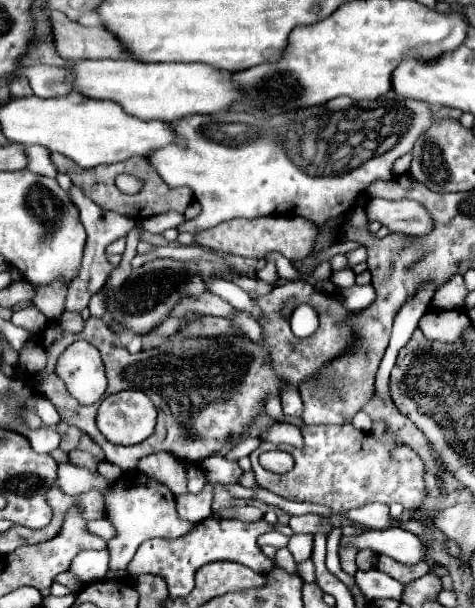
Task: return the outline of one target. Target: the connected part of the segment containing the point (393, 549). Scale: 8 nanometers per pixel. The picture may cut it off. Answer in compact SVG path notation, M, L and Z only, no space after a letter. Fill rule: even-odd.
M389 527L383 531L365 529L357 537L341 537L339 545L355 547L359 551L373 549L375 553L389 555L403 565L415 565L415 563L427 559L427 547L421 543L421 539L399 527Z

